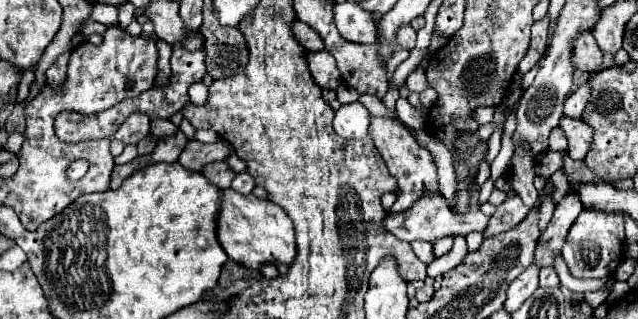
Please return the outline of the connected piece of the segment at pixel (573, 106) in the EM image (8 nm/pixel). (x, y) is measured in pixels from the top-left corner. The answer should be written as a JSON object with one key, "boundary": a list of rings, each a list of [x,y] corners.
{"boundary":[[[583,84],[579,86],[567,100],[565,100],[565,112],[563,116],[569,116],[569,118],[581,118],[585,106],[587,106],[587,100],[589,100],[589,86]]]}

